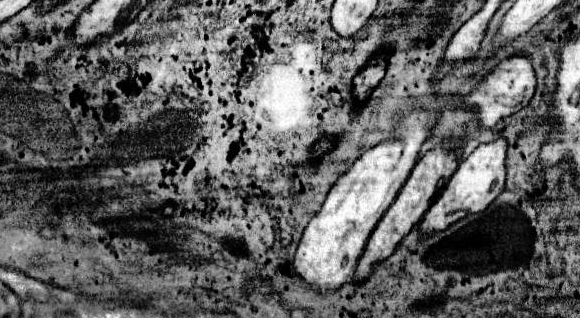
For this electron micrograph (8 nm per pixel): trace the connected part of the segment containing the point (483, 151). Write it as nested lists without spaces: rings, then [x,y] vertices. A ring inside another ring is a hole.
[[[500,138],[490,144],[480,144],[466,160],[460,162],[454,176],[446,184],[444,192],[430,206],[430,210],[424,214],[422,222],[418,224],[420,232],[422,234],[440,232],[440,230],[446,230],[446,226],[458,222],[460,218],[464,218],[468,214],[484,212],[494,202],[494,198],[504,190],[504,178],[506,178],[504,158],[506,158],[506,140]]]

